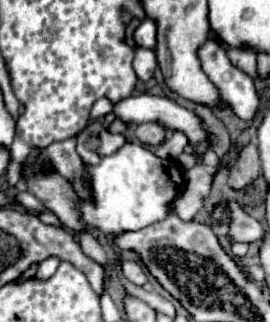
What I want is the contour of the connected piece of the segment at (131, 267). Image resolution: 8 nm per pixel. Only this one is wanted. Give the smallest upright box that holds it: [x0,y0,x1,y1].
[122,262,146,286]

